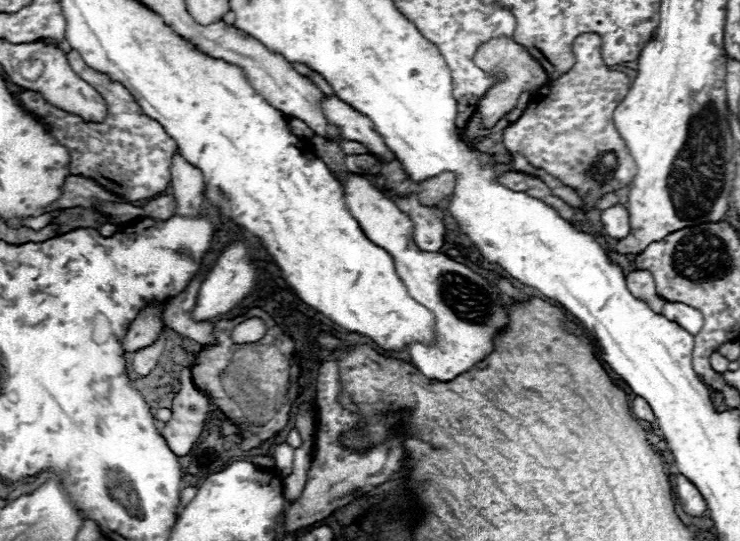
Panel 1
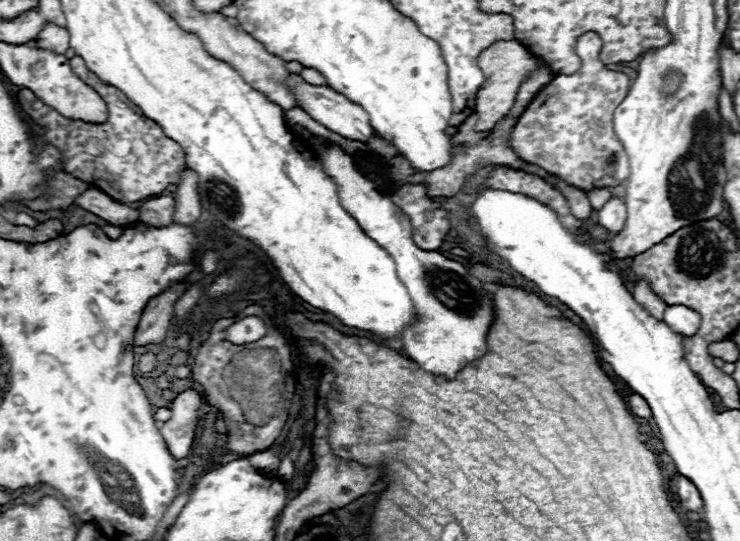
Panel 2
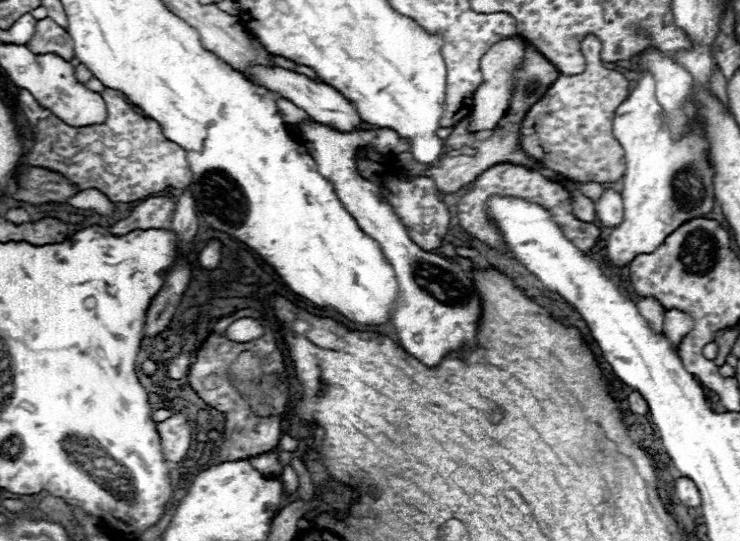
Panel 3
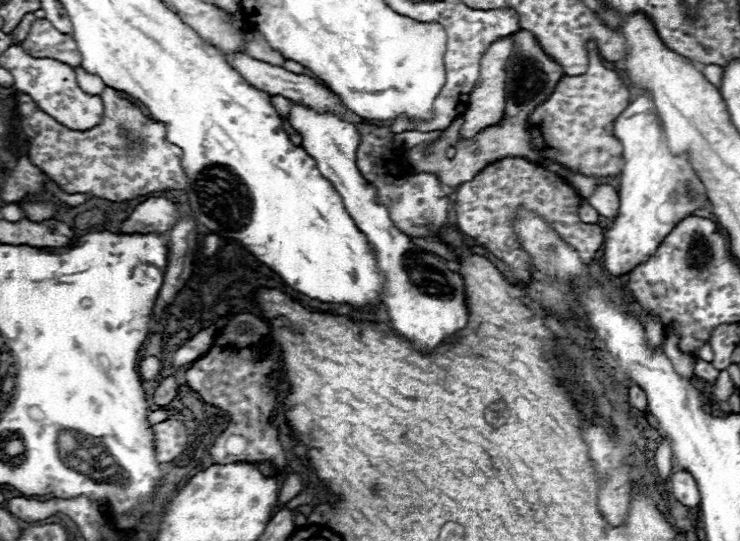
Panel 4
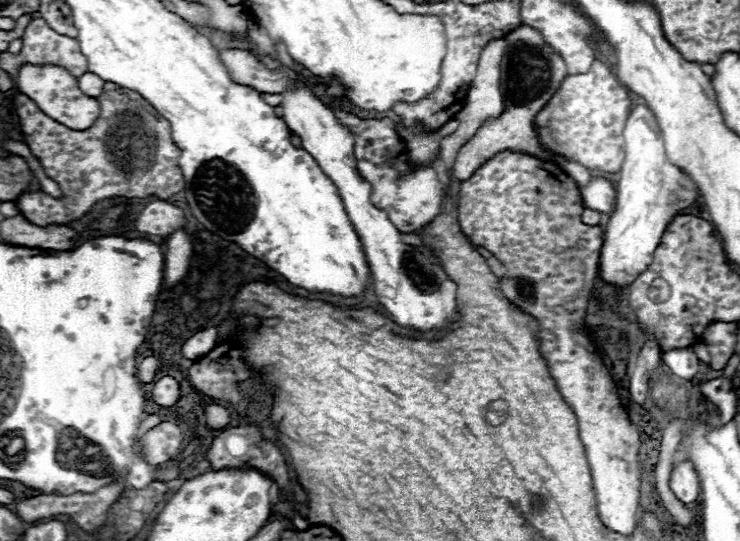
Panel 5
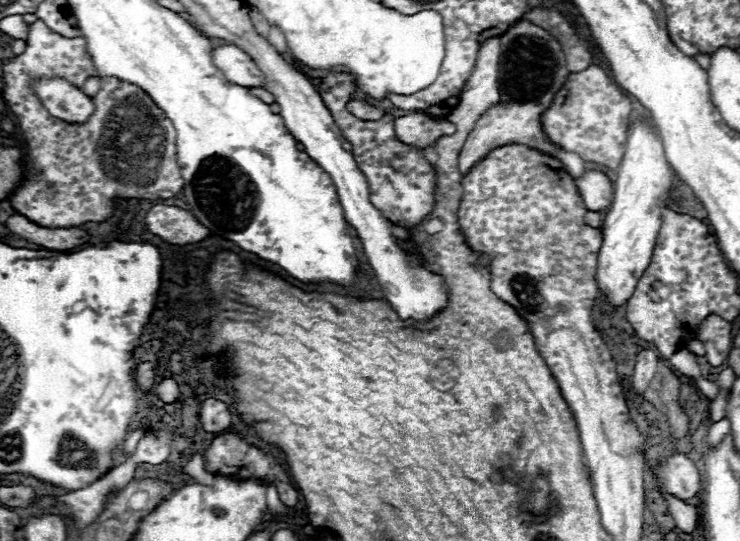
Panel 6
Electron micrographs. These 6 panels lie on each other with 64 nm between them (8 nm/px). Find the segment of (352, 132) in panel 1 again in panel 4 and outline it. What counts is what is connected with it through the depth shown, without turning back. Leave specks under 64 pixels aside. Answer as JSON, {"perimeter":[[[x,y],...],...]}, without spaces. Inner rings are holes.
{"perimeter":[[[244,52],[228,54],[226,60],[228,60],[228,64],[230,64],[250,86],[254,86],[254,88],[258,88],[258,90],[264,90],[264,92],[268,92],[270,96],[280,94],[280,96],[284,96],[284,98],[288,98],[288,100],[302,102],[302,104],[306,104],[306,106],[310,106],[310,108],[314,108],[314,110],[332,112],[332,114],[344,116],[344,106],[342,106],[340,98],[338,98],[332,90],[328,90],[326,86],[314,82],[312,78],[308,78],[308,76],[304,76],[304,74],[288,72],[288,70],[280,68],[280,66],[272,66],[272,64],[268,64],[268,62],[256,60],[256,58],[252,58],[252,56],[244,54]]]}

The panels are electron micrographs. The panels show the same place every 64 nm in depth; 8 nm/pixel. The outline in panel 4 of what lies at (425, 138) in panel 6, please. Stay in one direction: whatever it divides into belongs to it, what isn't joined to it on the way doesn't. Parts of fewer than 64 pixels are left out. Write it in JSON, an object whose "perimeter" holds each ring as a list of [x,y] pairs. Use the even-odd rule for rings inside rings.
{"perimeter":[[[518,30],[510,38],[514,40],[514,52],[512,52],[510,60],[506,62],[506,112],[504,112],[502,120],[490,128],[480,130],[474,138],[458,142],[456,158],[448,160],[444,156],[444,150],[446,150],[446,146],[454,144],[454,140],[458,138],[458,122],[460,120],[454,120],[454,124],[450,124],[450,128],[446,128],[442,132],[442,136],[436,138],[432,144],[428,144],[428,146],[418,144],[418,146],[406,150],[404,158],[410,168],[414,168],[416,172],[432,172],[432,174],[440,176],[442,182],[448,186],[460,186],[464,182],[470,182],[482,168],[486,168],[486,164],[492,164],[494,160],[500,160],[502,156],[522,156],[532,162],[546,162],[530,144],[528,116],[530,116],[530,112],[534,112],[534,108],[538,108],[540,104],[544,104],[548,100],[548,96],[554,92],[558,80],[564,76],[564,70],[552,56],[548,56],[544,52],[544,48],[538,44],[538,40],[534,38],[532,32]]]}

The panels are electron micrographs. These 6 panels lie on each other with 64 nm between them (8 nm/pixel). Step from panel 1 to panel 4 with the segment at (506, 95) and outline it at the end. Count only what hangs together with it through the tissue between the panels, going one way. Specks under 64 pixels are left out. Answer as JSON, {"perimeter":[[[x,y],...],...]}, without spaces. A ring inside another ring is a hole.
{"perimeter":[[[502,38],[496,40],[494,44],[490,44],[490,48],[484,52],[482,60],[480,60],[480,76],[478,76],[478,84],[474,88],[474,92],[470,92],[470,108],[464,112],[464,124],[460,128],[460,138],[474,138],[480,130],[484,130],[486,126],[492,126],[496,122],[502,120],[504,116],[504,106],[506,106],[506,96],[504,96],[504,80],[506,80],[506,60],[512,54],[512,40],[510,38]]]}

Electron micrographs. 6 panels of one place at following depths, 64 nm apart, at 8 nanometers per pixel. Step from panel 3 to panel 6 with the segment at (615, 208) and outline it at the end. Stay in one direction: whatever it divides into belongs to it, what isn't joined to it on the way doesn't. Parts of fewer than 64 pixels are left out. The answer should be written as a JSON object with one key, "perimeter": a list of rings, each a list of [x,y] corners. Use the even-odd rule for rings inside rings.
{"perimeter":[[[586,170],[580,178],[574,178],[574,184],[588,210],[610,208],[614,198],[614,188],[612,180],[604,172]]]}

